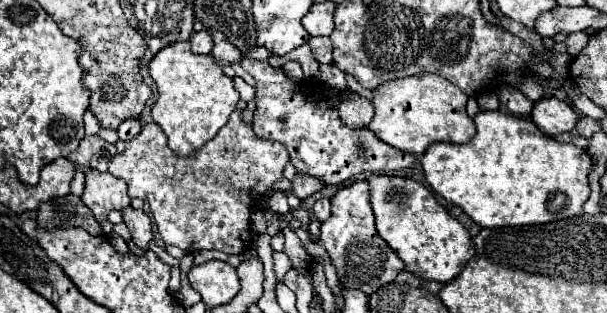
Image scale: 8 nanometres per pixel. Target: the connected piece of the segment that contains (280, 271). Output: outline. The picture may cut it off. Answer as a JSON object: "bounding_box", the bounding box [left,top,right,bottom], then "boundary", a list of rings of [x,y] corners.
{"bounding_box":[273,251,293,283],"boundary":[[[277,251],[273,253],[273,259],[275,259],[275,265],[273,265],[273,271],[275,271],[275,277],[277,277],[277,283],[283,283],[285,275],[289,273],[289,269],[293,267],[291,265],[291,259],[283,253],[283,251]]]}

